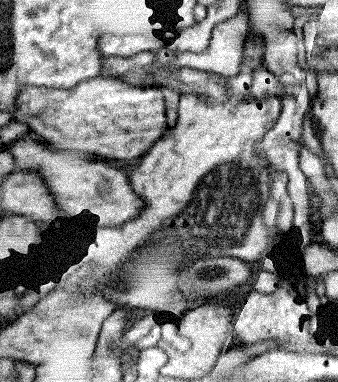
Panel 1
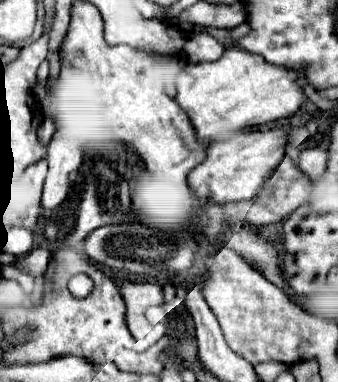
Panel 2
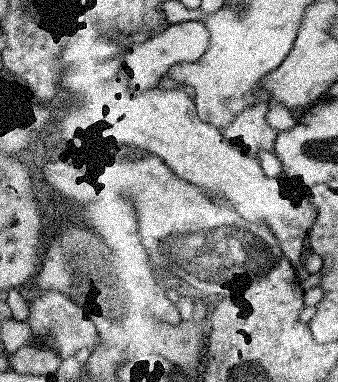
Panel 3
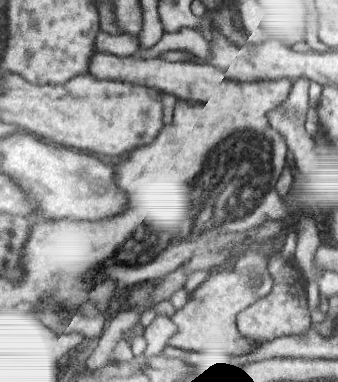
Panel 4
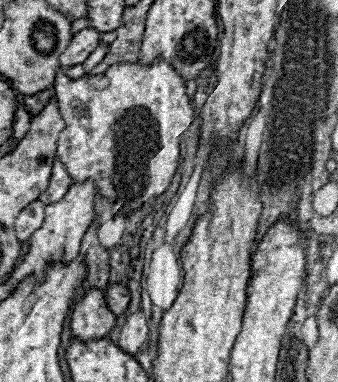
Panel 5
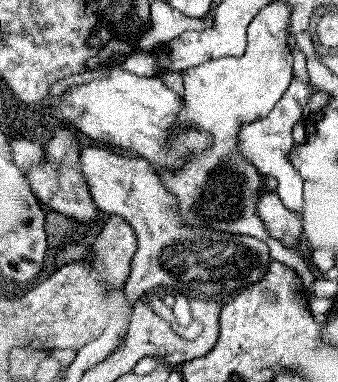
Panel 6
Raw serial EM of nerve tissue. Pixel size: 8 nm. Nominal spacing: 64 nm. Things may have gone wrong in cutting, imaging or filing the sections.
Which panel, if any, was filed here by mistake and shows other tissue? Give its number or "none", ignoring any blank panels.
5

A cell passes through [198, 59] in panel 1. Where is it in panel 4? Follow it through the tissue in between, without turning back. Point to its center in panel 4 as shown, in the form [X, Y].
[226, 56]

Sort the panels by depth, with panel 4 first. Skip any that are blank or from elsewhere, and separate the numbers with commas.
4, 1, 2, 6, 3

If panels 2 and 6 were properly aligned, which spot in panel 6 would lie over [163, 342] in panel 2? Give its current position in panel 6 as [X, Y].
[164, 330]

